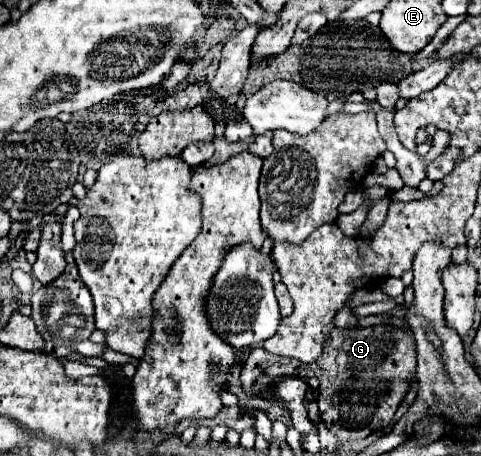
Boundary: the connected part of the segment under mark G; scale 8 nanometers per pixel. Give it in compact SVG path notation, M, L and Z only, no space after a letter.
M388 323L372 327L354 327L344 331L334 331L334 339L326 343L322 359L318 363L302 363L290 357L270 355L266 349L256 347L250 351L248 361L242 367L242 385L254 395L268 389L278 377L298 375L302 379L318 377L318 407L320 417L328 427L342 423L350 429L378 431L386 429L404 399L410 381L416 373L416 347L414 335L408 327L392 327Z

